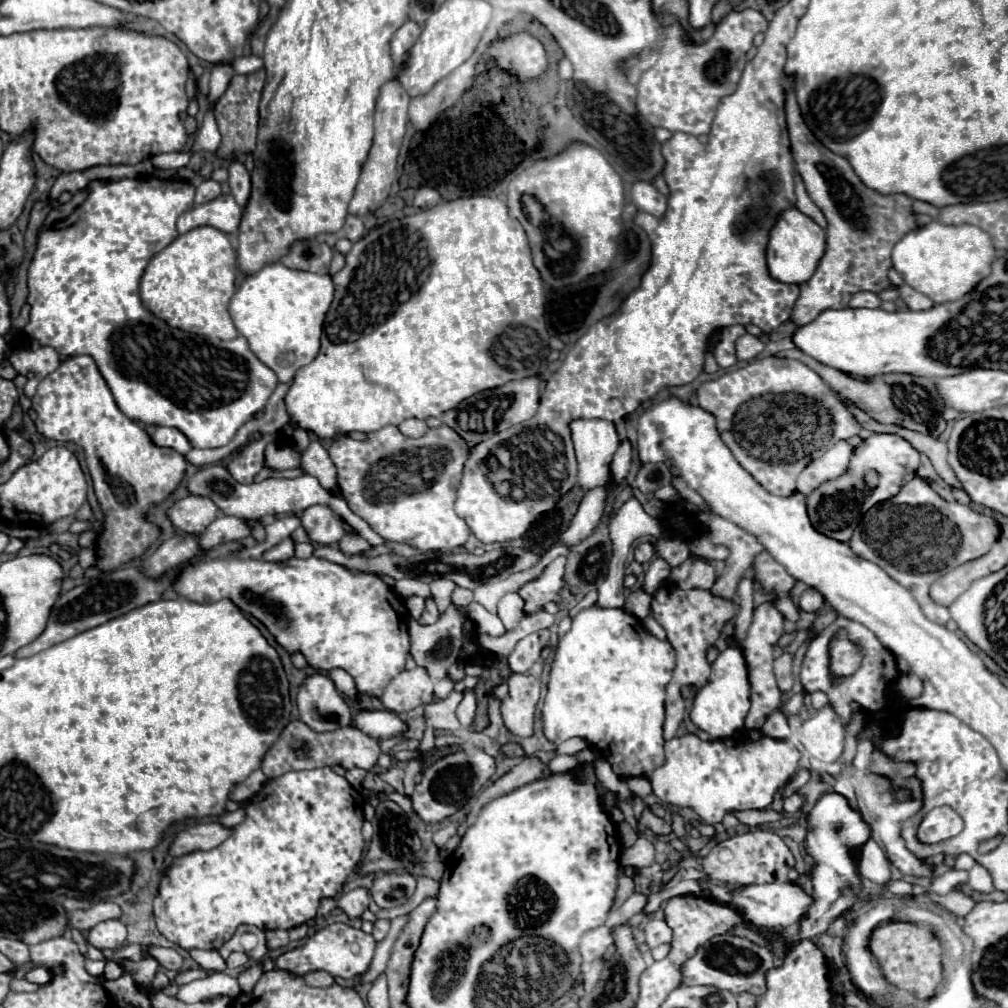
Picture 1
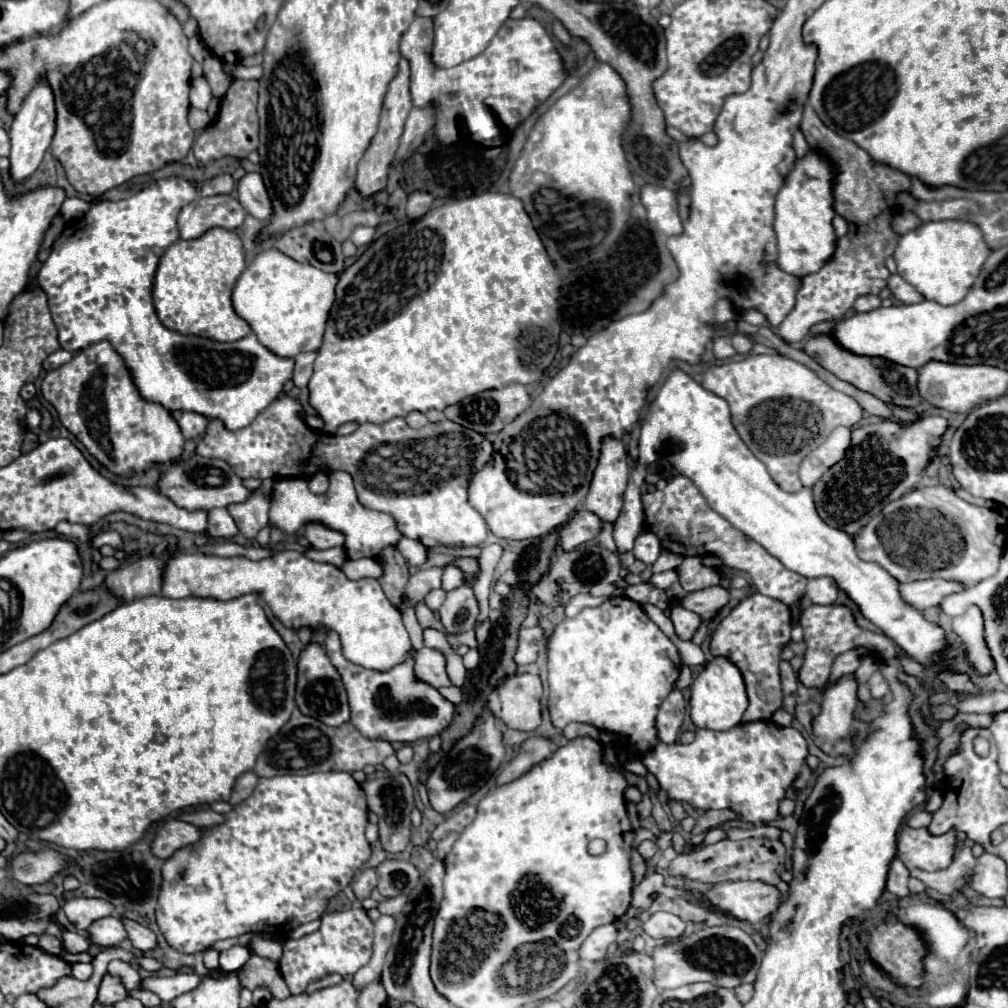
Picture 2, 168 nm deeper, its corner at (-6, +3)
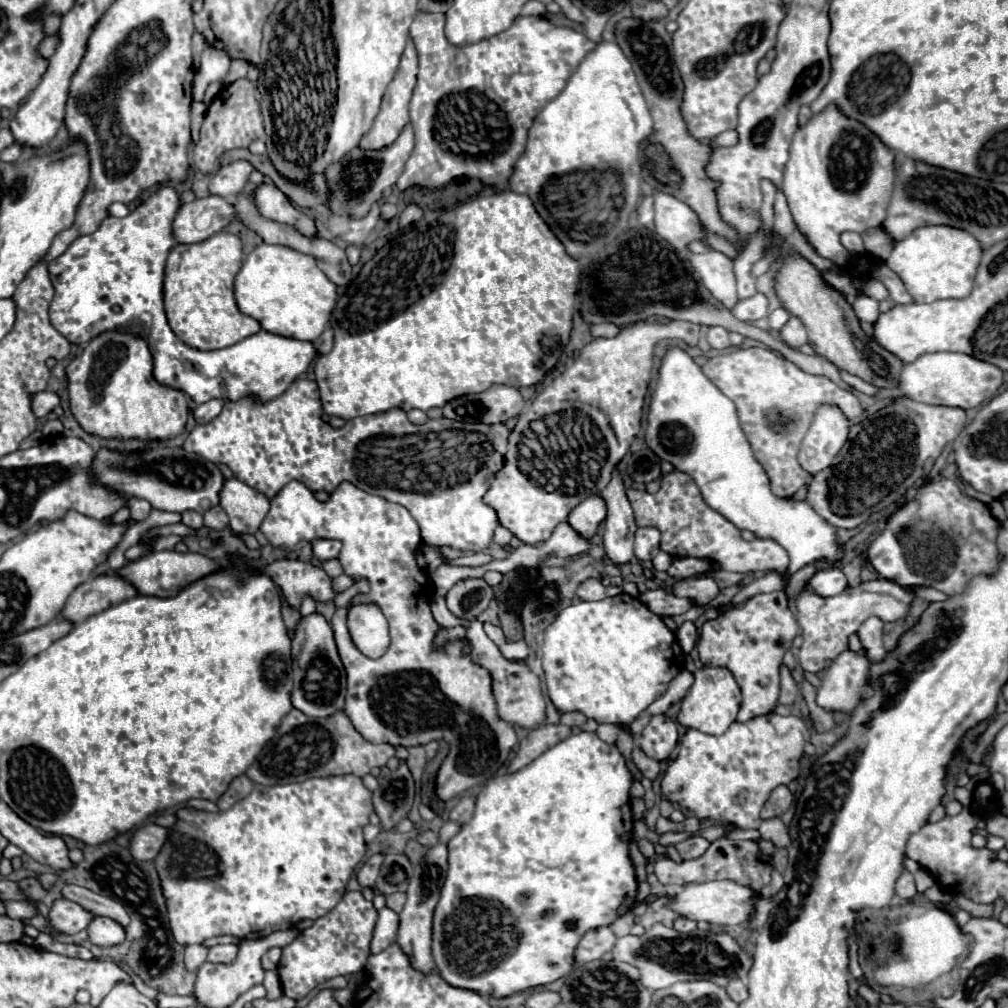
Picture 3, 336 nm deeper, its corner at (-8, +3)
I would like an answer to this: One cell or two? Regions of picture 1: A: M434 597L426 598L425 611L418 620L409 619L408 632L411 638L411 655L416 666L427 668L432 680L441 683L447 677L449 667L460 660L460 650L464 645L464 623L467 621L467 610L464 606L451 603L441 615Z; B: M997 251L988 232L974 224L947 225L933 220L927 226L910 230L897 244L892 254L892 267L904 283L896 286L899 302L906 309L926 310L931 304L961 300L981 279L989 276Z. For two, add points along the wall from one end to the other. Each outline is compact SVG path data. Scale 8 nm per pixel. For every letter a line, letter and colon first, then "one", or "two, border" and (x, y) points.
A: two, border (439, 614), (436, 620), (429, 624), (422, 624), (416, 621)
B: two, border (903, 283), (907, 283), (923, 293), (929, 302)

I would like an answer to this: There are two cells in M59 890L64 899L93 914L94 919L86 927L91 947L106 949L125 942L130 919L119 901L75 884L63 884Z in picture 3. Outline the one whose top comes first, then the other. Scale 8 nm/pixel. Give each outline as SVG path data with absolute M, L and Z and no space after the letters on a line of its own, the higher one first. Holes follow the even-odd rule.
M63 884L59 890L64 899L81 905L85 911L89 911L93 916L109 917L121 924L123 928L128 926L129 915L119 901L75 884Z
M94 916L86 929L91 947L106 949L125 942L126 928L109 917Z

